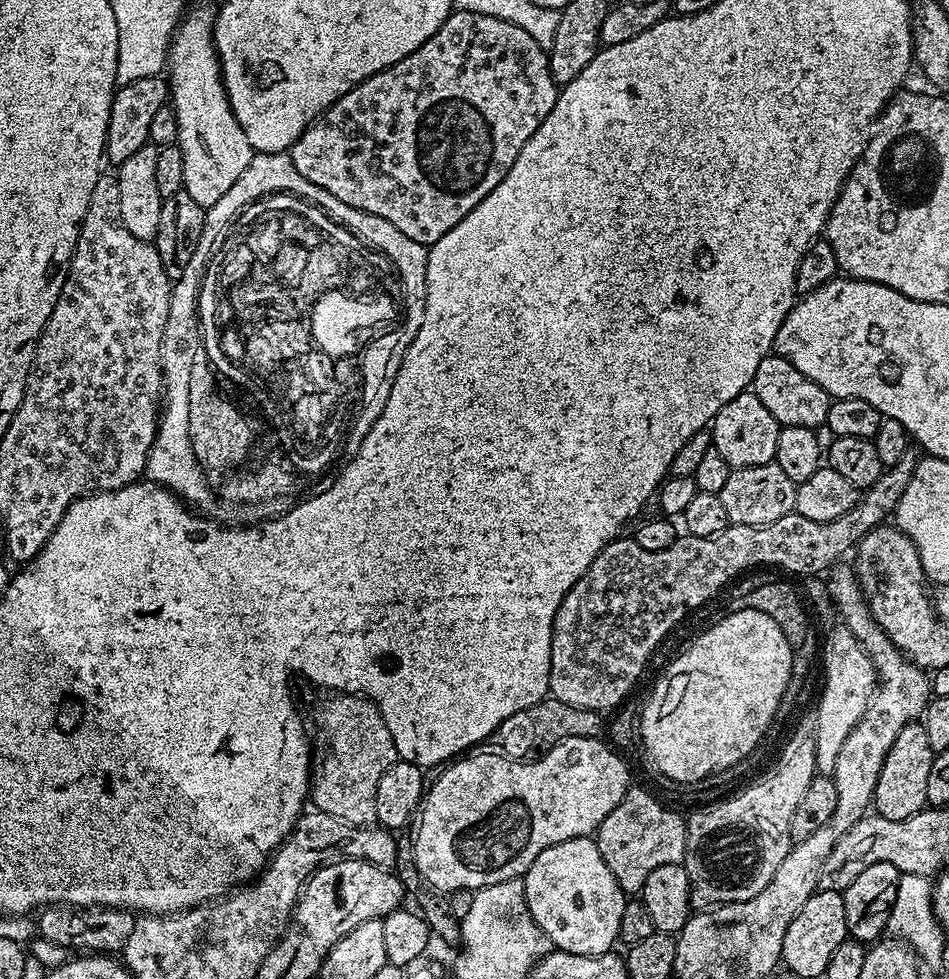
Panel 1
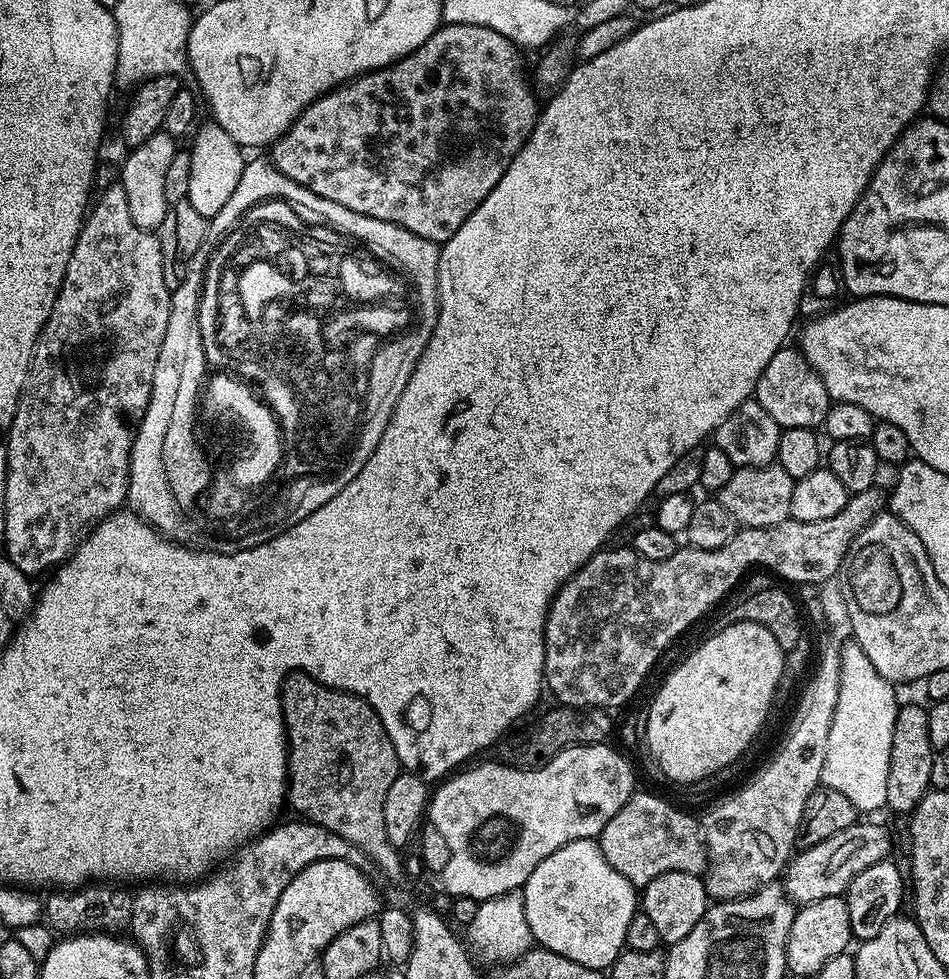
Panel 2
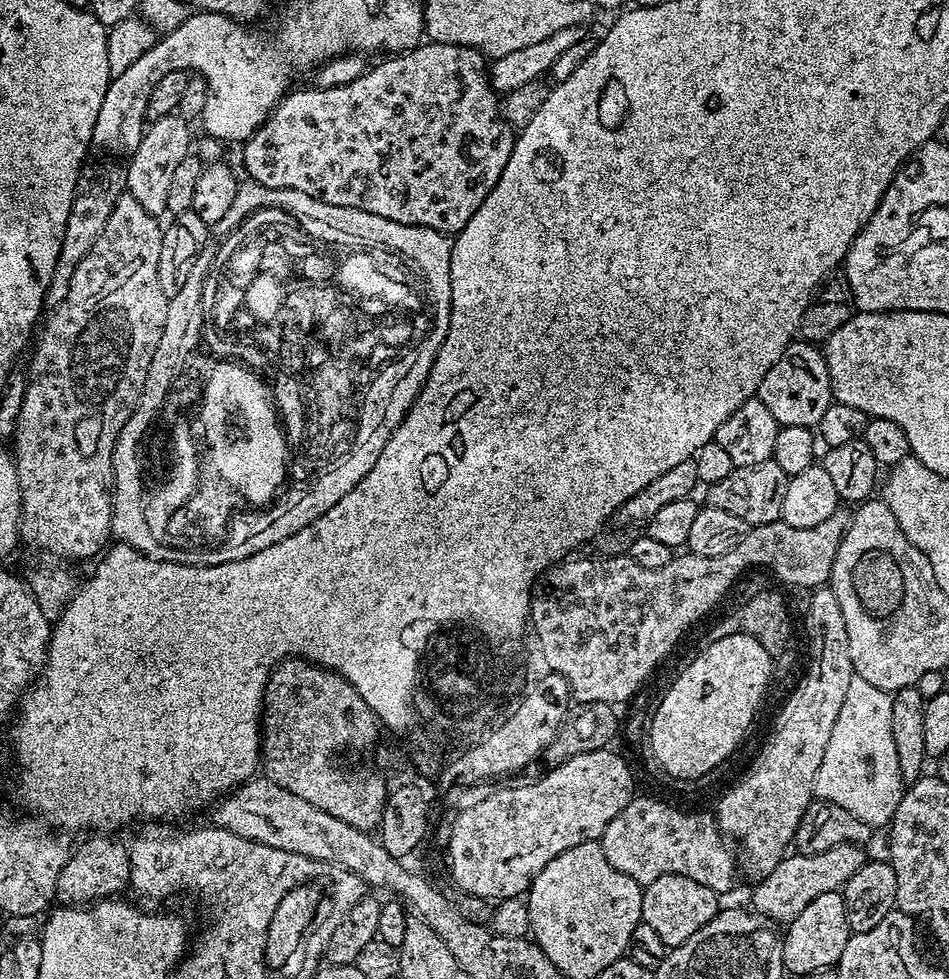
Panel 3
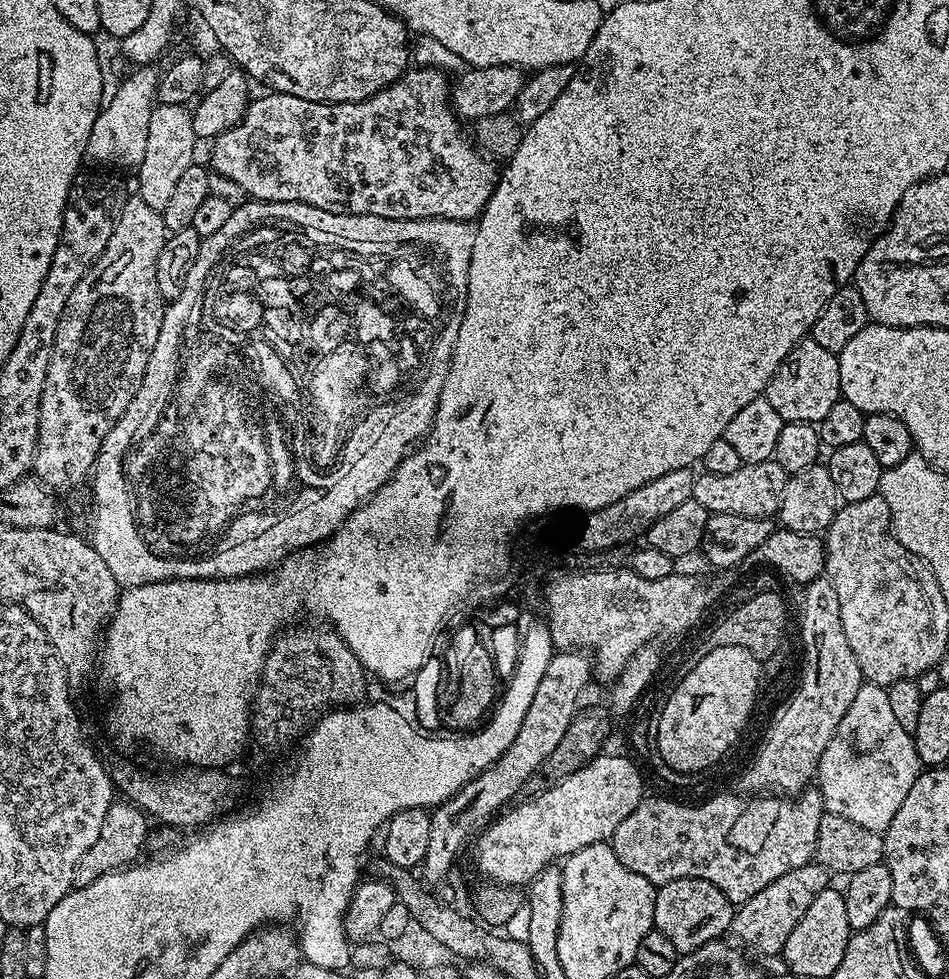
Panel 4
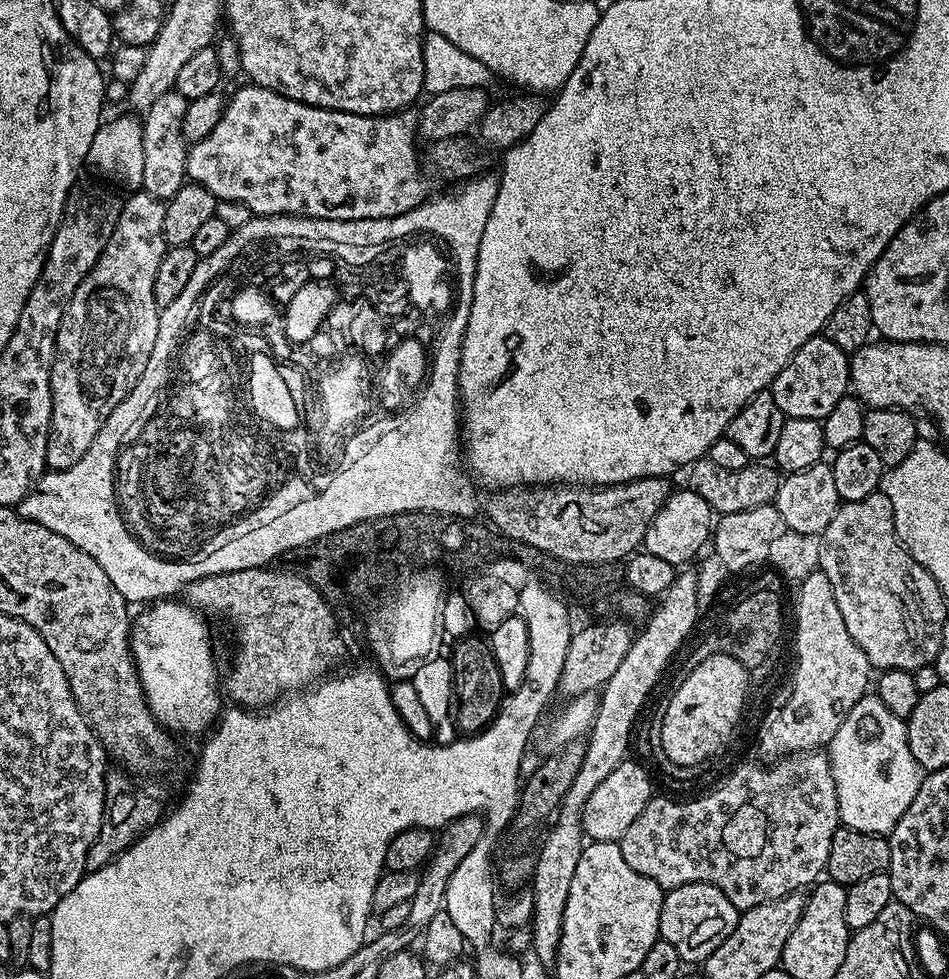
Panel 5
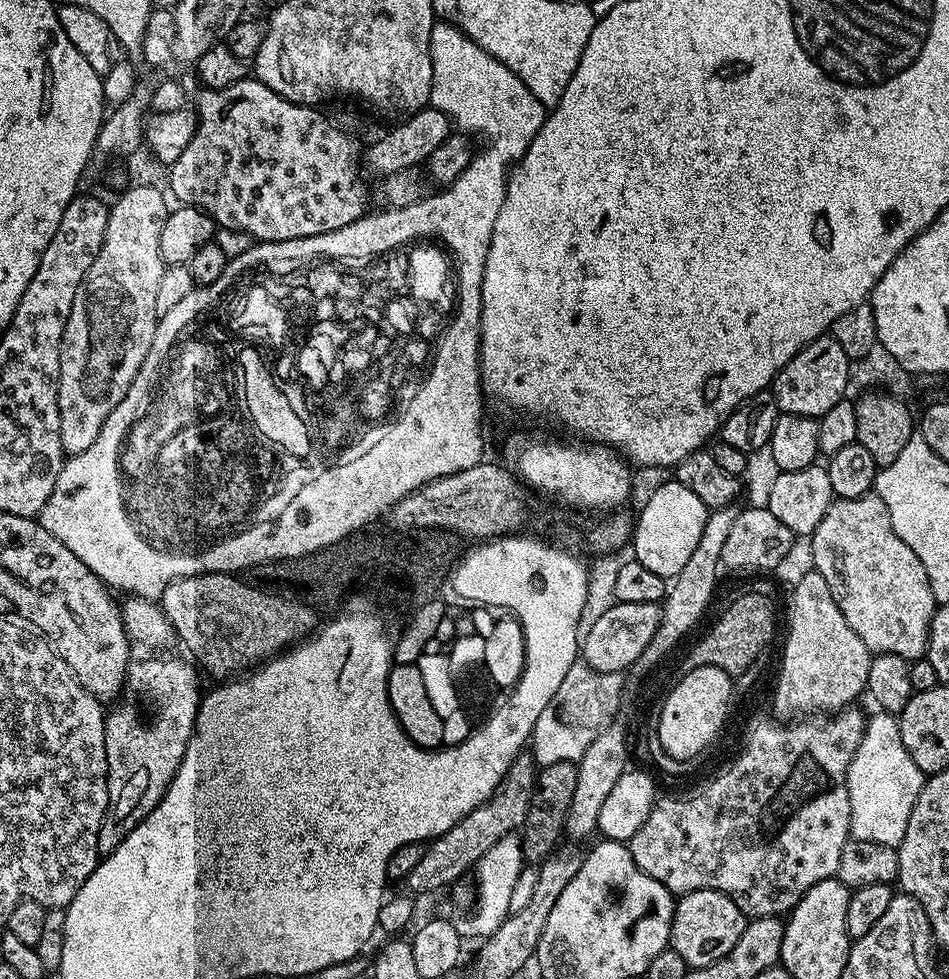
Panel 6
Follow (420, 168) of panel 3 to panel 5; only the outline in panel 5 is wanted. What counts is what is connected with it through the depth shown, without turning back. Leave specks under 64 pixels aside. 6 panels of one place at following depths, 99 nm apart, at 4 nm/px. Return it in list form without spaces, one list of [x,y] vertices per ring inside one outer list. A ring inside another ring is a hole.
[[[247,86],[248,88],[240,88],[231,97],[227,97],[224,113],[218,122],[218,126],[214,126],[214,130],[210,130],[210,134],[206,138],[195,141],[188,149],[188,174],[187,179],[193,184],[201,184],[206,190],[210,190],[210,194],[215,196],[217,201],[224,202],[229,200],[232,204],[241,204],[244,208],[249,208],[249,213],[258,216],[309,216],[315,220],[381,220],[382,218],[390,218],[391,216],[401,216],[410,210],[414,210],[417,206],[425,203],[429,199],[428,184],[424,181],[424,176],[420,173],[420,156],[416,153],[416,140],[418,141],[417,131],[417,113],[412,110],[401,110],[383,116],[359,116],[358,114],[350,114],[349,112],[336,112],[332,108],[315,108],[309,104],[303,104],[297,100],[291,100],[285,96],[280,96],[276,92],[271,92],[269,88],[258,88],[255,86]]]

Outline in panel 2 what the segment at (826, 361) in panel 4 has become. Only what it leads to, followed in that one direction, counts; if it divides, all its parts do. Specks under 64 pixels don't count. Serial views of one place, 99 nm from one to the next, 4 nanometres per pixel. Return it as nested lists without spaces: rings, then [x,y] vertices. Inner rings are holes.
[[[785,346],[776,351],[774,358],[762,370],[759,382],[754,389],[754,398],[780,424],[781,429],[819,429],[830,407],[830,397],[822,379],[808,359],[796,346]]]

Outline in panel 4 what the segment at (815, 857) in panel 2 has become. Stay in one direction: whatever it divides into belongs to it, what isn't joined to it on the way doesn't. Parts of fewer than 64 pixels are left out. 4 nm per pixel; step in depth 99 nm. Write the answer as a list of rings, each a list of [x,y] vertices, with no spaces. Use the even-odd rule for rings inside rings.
[[[810,863],[806,866],[798,866],[798,870],[790,870],[790,874],[782,874],[782,878],[774,878],[766,890],[758,890],[754,898],[747,900],[745,904],[735,909],[732,917],[731,931],[745,944],[745,949],[753,948],[764,956],[779,957],[786,946],[786,938],[798,926],[802,914],[823,888],[829,887],[830,873],[827,868],[818,863]]]

